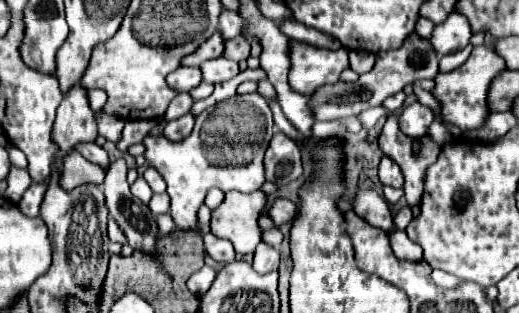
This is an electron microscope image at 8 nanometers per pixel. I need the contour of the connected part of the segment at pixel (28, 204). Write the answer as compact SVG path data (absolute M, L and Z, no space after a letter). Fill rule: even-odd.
M32 184L32 186L24 192L18 208L20 208L26 216L38 216L38 210L40 210L40 204L42 204L42 198L44 198L44 192L46 192L46 184Z

